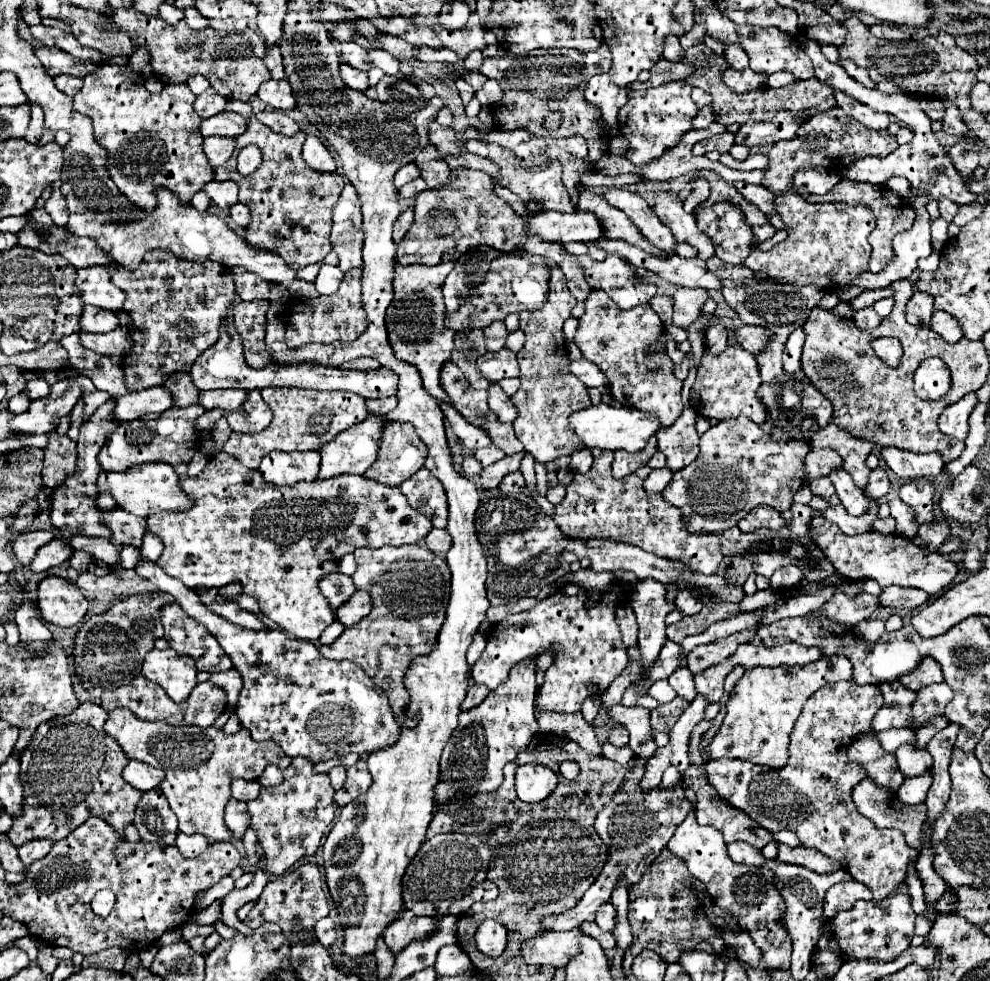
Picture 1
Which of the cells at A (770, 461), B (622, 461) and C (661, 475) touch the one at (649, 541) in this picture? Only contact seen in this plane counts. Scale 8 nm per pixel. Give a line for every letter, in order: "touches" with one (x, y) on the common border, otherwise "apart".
A: touches (683, 521)
B: touches (611, 470)
C: touches (647, 491)

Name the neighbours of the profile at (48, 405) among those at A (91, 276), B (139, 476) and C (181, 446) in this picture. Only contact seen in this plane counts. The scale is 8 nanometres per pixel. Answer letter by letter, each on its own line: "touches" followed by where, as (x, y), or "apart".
A: apart
B: apart
C: apart

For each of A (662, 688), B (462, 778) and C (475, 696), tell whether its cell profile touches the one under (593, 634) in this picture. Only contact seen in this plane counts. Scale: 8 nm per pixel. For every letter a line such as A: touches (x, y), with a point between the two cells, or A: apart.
A: apart
B: touches (511, 667)
C: touches (482, 684)

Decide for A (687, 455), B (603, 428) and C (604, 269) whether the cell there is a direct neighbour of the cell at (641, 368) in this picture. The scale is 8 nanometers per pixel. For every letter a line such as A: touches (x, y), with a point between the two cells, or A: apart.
A: touches (676, 420)
B: touches (646, 412)
C: touches (616, 302)

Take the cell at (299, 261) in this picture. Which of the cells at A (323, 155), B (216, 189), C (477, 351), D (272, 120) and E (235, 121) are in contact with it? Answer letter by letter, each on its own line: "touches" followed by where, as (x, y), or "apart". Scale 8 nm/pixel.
A: touches (308, 164)
B: touches (235, 182)
C: apart
D: touches (274, 130)
E: touches (244, 130)

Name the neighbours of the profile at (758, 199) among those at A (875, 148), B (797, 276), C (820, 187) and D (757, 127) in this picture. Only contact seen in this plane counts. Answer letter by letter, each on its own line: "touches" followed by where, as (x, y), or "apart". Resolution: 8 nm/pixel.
A: touches (767, 189)
B: touches (779, 213)
C: apart
D: apart

